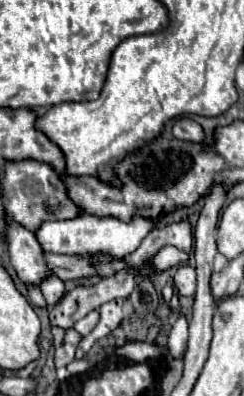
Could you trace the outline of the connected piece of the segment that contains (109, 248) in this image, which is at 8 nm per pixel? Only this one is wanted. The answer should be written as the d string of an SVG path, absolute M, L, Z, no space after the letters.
M161 213L157 219L151 217L133 217L131 221L121 221L117 217L95 217L95 215L79 215L75 219L69 221L47 221L39 227L37 231L37 241L41 243L41 247L47 253L65 253L65 255L95 255L95 253L103 253L103 255L111 255L115 259L123 259L129 257L139 243L147 237L147 233L159 223L163 221L165 213Z

